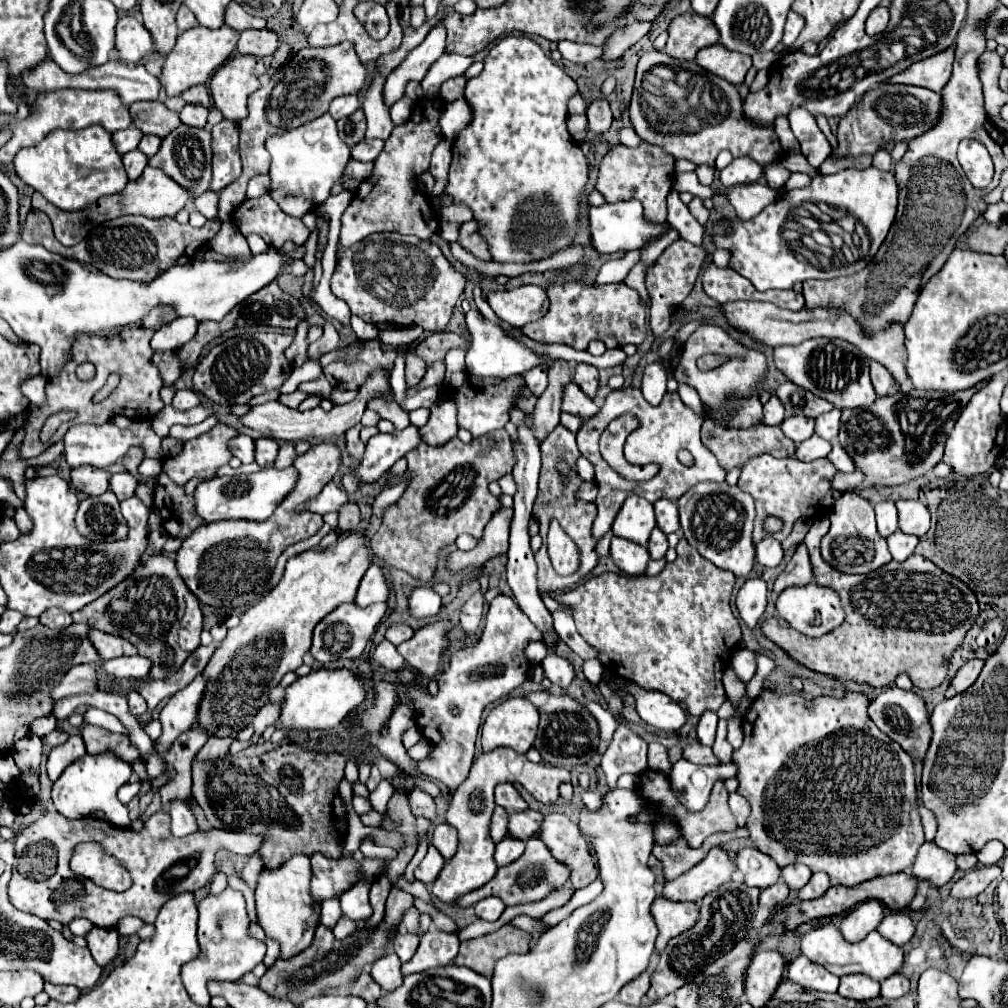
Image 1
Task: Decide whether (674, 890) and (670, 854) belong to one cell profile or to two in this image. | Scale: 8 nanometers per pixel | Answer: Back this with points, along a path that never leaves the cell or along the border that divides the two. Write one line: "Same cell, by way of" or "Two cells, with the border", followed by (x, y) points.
Two cells, with the border (666, 881), (672, 881), (695, 867), (695, 865), (698, 865), (713, 847), (722, 847)

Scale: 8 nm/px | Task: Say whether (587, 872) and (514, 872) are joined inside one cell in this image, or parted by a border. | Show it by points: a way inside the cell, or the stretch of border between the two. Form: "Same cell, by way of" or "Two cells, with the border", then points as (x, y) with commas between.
Two cells, with the border (539, 833), (542, 842), (548, 847), (553, 857), (570, 869), (570, 880)

